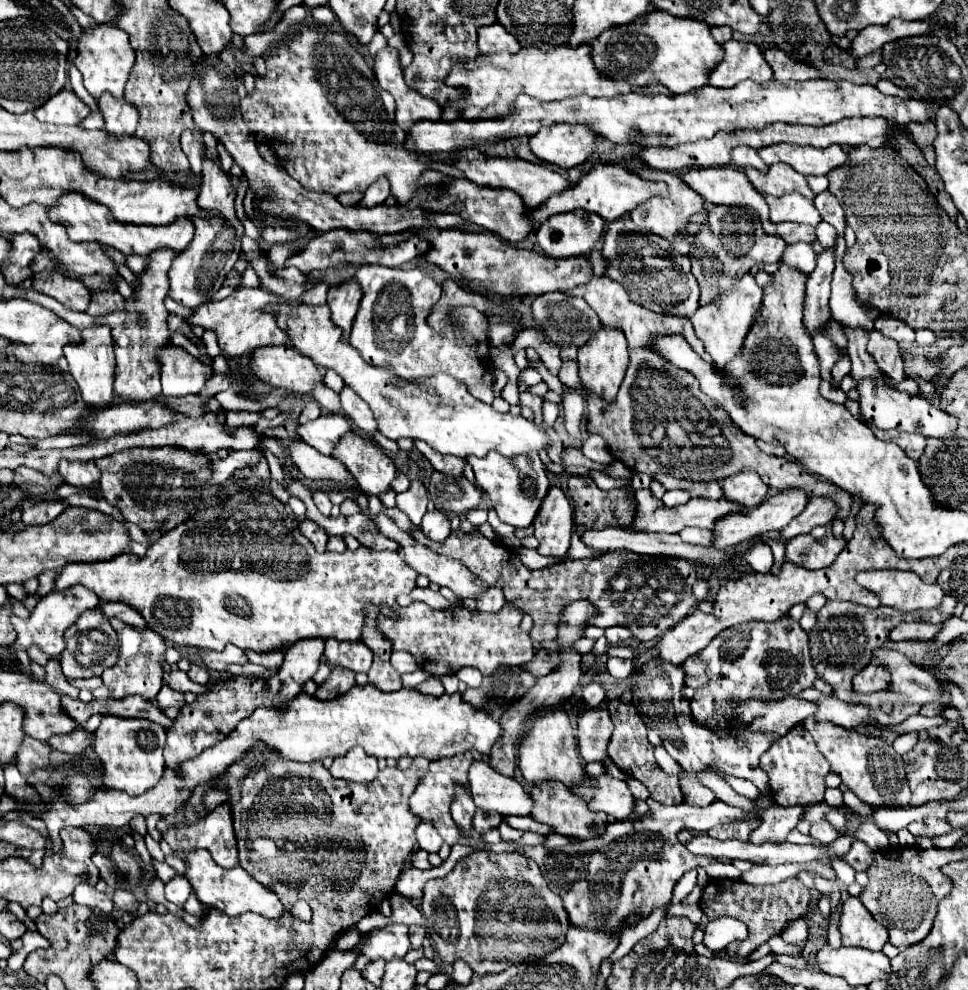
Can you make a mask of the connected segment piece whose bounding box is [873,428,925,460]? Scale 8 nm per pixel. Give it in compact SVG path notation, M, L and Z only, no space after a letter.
M873 428L873 432L883 438L883 440L895 440L903 450L907 450L909 458L919 460L921 454L925 452L925 438L921 434L897 434L897 432L879 432Z

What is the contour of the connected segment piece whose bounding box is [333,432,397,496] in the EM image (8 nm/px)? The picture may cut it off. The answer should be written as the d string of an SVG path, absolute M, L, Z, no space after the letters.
M347 432L341 436L333 456L339 458L339 462L343 462L351 474L355 474L355 478L359 478L359 486L367 496L385 494L391 490L391 484L397 478L393 460L371 446L369 440L361 434Z

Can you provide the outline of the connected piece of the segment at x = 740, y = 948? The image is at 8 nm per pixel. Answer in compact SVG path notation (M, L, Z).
M787 878L785 882L779 882L775 886L751 886L745 884L743 880L711 880L703 890L701 910L711 920L721 916L733 916L747 924L749 936L741 942L731 942L727 946L727 954L731 958L747 958L757 946L779 935L789 922L803 918L807 914L809 900L811 900L809 888L803 886L797 878Z

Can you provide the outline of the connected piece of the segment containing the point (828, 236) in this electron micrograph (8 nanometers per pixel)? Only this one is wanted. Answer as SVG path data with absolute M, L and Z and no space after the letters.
M819 222L819 224L817 224L817 240L819 240L825 248L833 248L835 238L837 238L837 230L835 230L829 222Z

